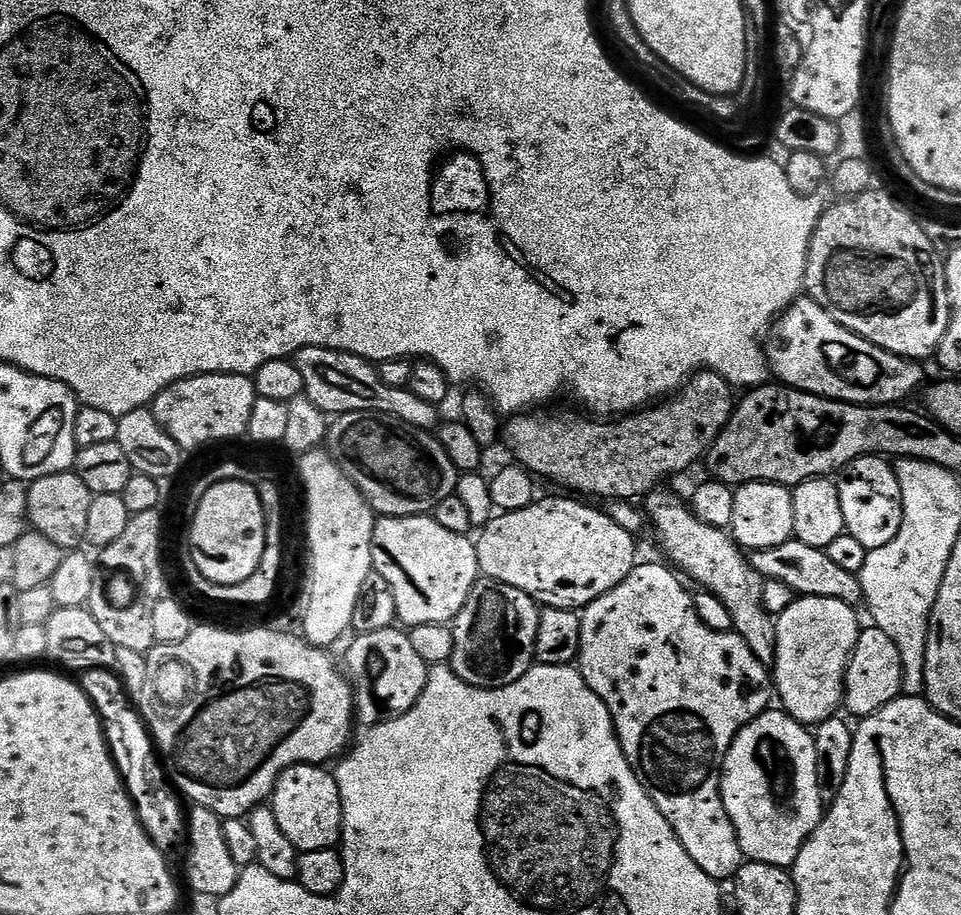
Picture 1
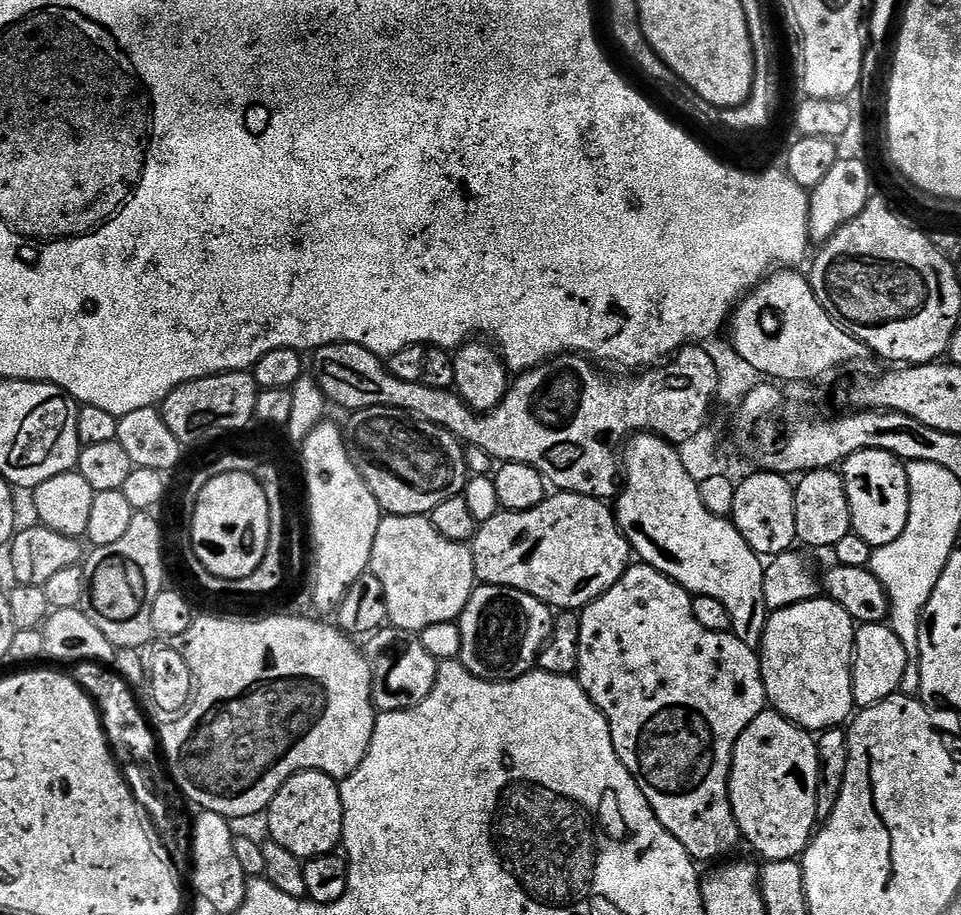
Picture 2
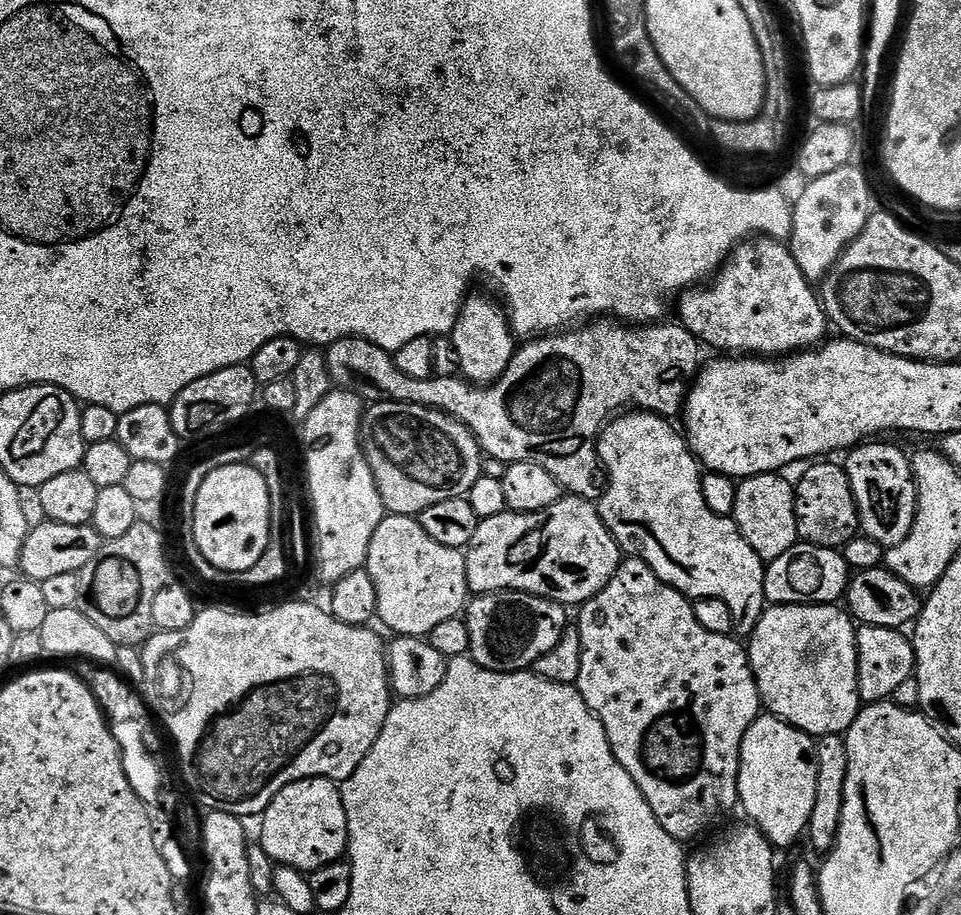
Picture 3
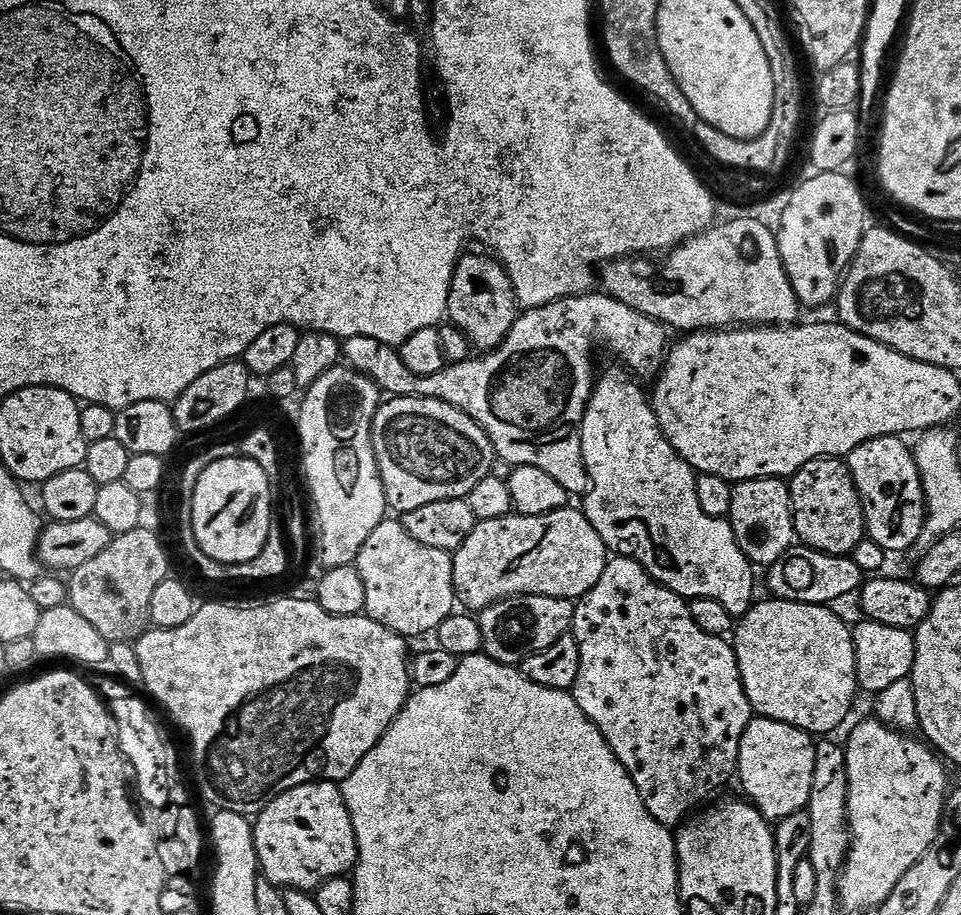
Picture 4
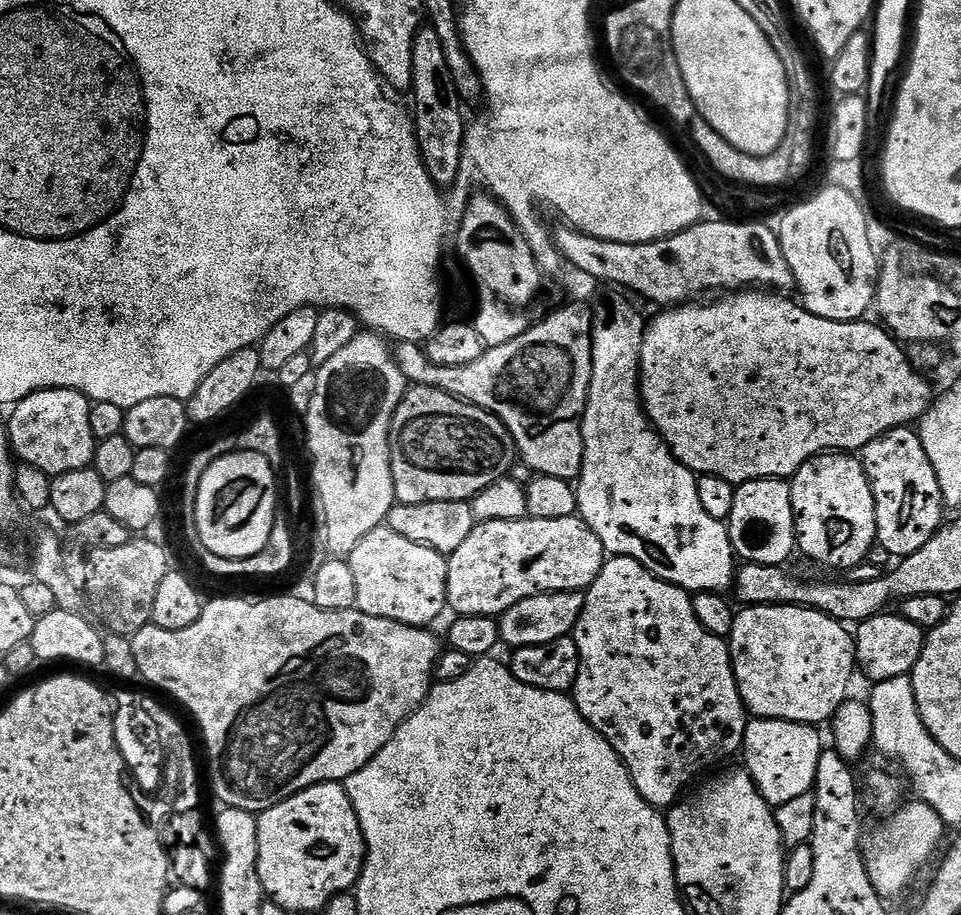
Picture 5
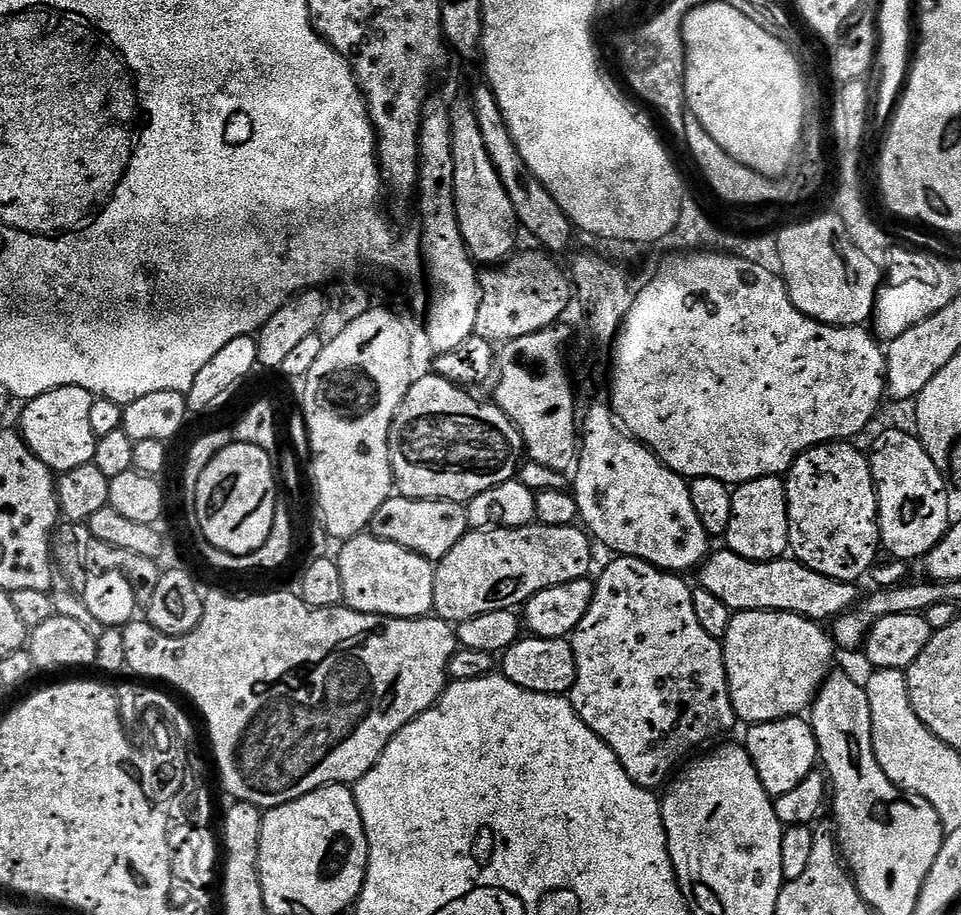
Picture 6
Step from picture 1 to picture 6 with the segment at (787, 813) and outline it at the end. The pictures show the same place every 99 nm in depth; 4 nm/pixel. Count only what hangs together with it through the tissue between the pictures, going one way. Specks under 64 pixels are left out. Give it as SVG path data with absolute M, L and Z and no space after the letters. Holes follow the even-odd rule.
M790 716L783 720L751 725L747 731L748 753L769 796L775 798L794 790L794 786L798 786L798 782L802 782L802 778L806 778L806 774L810 774L817 767L816 739L811 723L807 719Z

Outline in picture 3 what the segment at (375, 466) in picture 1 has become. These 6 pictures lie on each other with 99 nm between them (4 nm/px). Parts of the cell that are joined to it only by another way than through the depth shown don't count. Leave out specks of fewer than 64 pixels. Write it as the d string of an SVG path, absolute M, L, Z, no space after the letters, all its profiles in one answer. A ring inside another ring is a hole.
M389 400L365 407L364 417L360 420L360 445L374 474L384 511L393 516L419 517L420 512L426 510L426 506L434 506L434 502L446 502L459 496L467 497L470 486L474 486L481 475L482 453L474 434L454 417L433 408Z

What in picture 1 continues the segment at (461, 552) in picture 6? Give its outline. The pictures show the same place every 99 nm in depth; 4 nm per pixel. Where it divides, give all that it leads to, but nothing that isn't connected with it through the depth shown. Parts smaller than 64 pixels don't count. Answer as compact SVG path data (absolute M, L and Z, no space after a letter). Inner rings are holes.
M568 494L560 495L564 496L548 496L545 500L543 497L522 510L500 512L493 516L486 527L479 529L477 536L480 537L475 537L474 540L478 566L481 577L514 586L536 601L537 605L583 610L590 602L618 586L632 573L638 563L637 537L622 530L622 526L611 520L607 511L600 509L599 512L583 499L573 498Z

